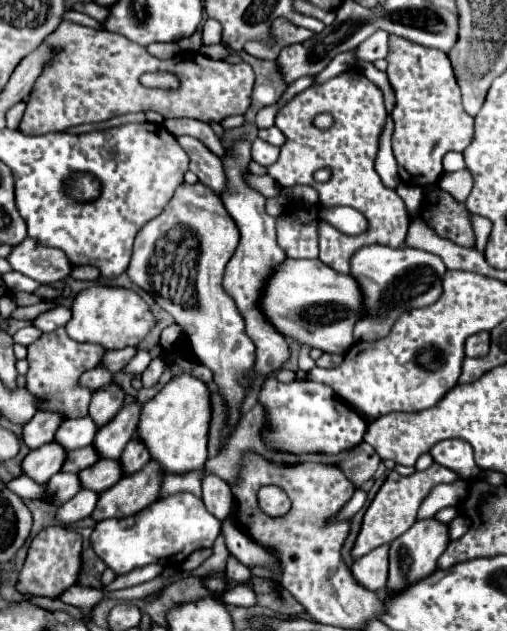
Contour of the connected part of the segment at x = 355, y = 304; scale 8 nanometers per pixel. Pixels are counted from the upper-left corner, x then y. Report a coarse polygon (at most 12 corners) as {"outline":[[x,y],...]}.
{"outline":[[287,258],[261,308],[283,336],[349,350],[365,316],[349,274]]}

